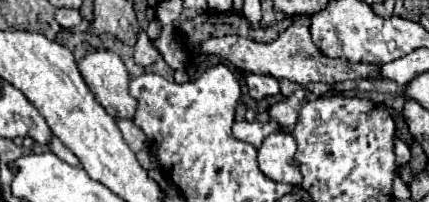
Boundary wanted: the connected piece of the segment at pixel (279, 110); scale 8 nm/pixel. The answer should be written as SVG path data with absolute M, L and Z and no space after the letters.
M298 89L292 95L278 101L276 105L272 105L268 113L270 113L272 121L276 121L278 125L292 127L296 123L296 119L298 119L298 109L310 99L314 99L314 95L308 89Z

